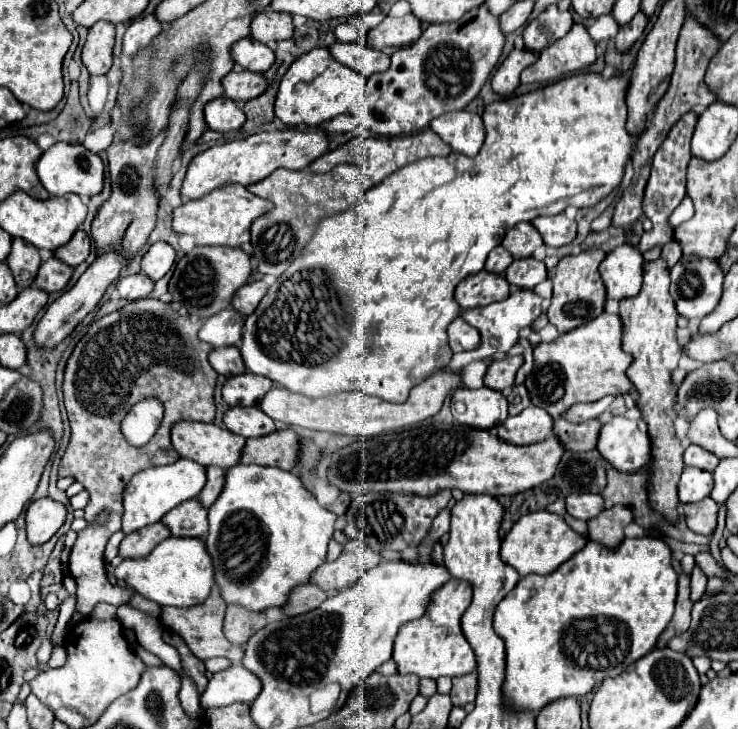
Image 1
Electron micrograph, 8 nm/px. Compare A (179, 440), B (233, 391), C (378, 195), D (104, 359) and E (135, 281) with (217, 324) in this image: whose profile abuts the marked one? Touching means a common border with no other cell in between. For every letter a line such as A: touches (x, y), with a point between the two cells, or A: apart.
A: apart
B: apart
C: touches (242, 332)
D: touches (203, 340)
E: apart

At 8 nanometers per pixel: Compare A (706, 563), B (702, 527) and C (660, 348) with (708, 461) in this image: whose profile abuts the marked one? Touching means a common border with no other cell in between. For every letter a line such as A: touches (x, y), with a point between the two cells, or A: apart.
A: apart
B: apart
C: touches (682, 458)

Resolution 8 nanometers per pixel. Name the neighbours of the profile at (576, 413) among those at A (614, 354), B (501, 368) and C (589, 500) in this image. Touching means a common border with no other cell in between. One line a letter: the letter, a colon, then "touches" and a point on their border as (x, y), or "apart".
A: touches (588, 402)
B: apart
C: apart

